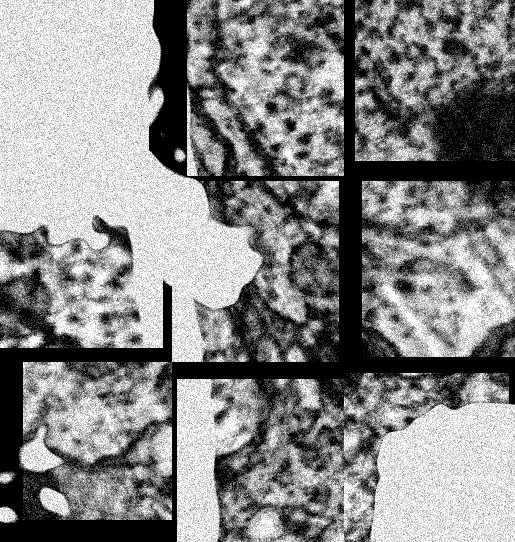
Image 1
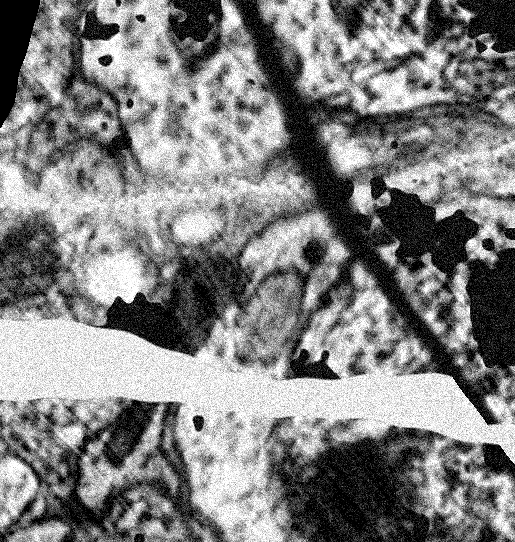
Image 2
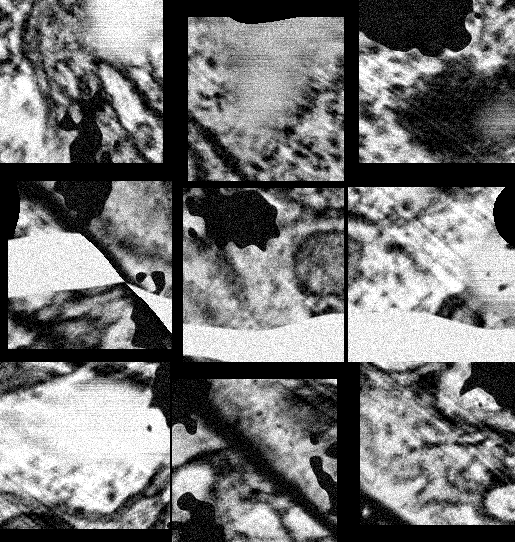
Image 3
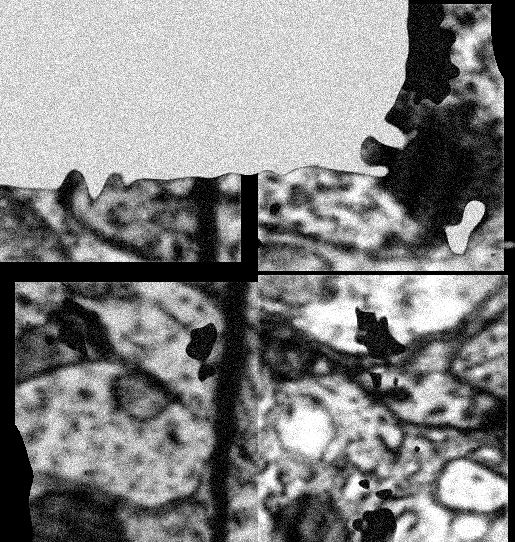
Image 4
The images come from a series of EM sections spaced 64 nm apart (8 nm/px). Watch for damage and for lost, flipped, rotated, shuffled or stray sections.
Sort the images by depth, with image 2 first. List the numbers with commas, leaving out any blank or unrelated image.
2, 4, 3, 1

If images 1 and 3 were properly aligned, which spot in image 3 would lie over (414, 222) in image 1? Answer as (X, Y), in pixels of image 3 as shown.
(382, 209)

